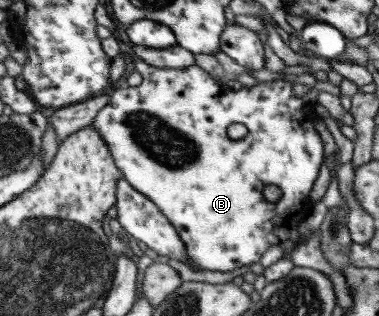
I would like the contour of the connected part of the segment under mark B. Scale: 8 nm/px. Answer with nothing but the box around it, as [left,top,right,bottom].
[91,55,325,272]

